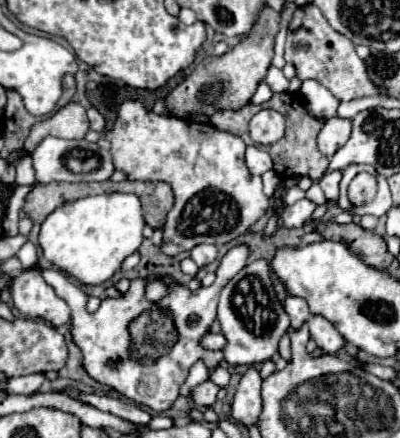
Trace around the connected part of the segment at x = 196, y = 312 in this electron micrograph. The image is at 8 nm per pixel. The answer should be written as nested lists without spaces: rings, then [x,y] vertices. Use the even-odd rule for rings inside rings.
[[[235,246],[233,250],[229,250],[223,258],[221,258],[221,266],[217,268],[217,280],[215,284],[201,288],[197,292],[191,292],[189,288],[181,286],[179,282],[175,282],[171,276],[161,276],[159,280],[163,284],[167,284],[167,294],[157,302],[149,302],[145,298],[145,290],[151,278],[135,278],[131,280],[129,290],[123,296],[117,298],[105,298],[99,306],[97,312],[89,314],[85,310],[87,304],[87,296],[69,282],[69,278],[59,272],[59,270],[45,270],[41,266],[33,266],[33,270],[39,270],[45,278],[45,282],[51,288],[59,288],[59,290],[71,290],[71,292],[79,292],[79,304],[77,304],[77,312],[73,312],[73,326],[71,326],[71,336],[73,342],[79,346],[81,354],[83,354],[83,368],[87,370],[87,374],[97,380],[99,384],[111,386],[113,390],[117,390],[121,396],[137,402],[137,404],[145,404],[155,412],[165,412],[171,408],[171,404],[175,402],[175,398],[179,396],[179,386],[185,382],[191,366],[195,362],[205,362],[205,366],[209,370],[213,370],[221,360],[223,360],[223,352],[221,350],[209,350],[201,344],[201,338],[209,332],[211,324],[217,318],[217,302],[219,302],[219,294],[225,288],[225,284],[245,266],[245,260],[249,256],[249,248],[247,246]],[[155,306],[167,306],[173,312],[173,320],[177,324],[179,330],[179,340],[173,346],[173,350],[165,356],[161,356],[153,366],[141,366],[135,360],[129,358],[127,350],[129,350],[129,332],[127,332],[127,324],[137,318],[141,312],[155,308]]]

